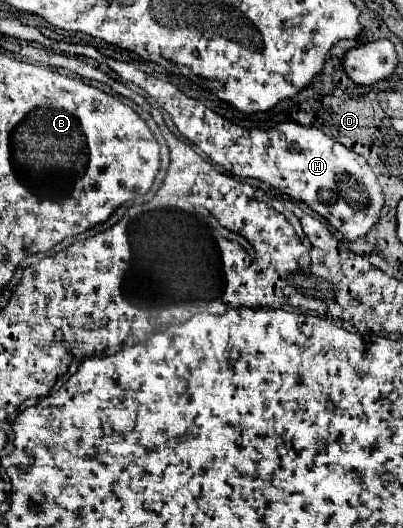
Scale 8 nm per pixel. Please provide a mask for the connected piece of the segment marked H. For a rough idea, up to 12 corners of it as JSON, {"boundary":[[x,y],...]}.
{"boundary":[[135,66],[213,164],[305,202],[347,242],[383,192],[363,156],[319,128],[245,130]]}

